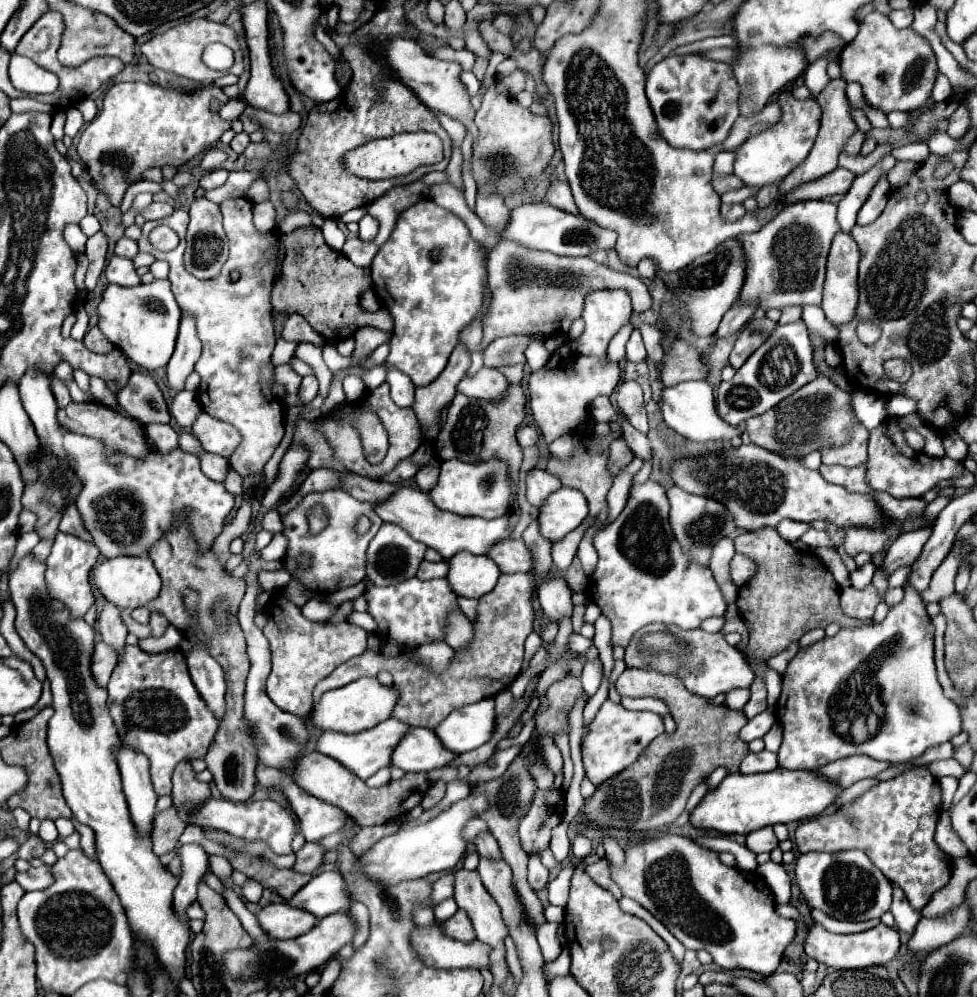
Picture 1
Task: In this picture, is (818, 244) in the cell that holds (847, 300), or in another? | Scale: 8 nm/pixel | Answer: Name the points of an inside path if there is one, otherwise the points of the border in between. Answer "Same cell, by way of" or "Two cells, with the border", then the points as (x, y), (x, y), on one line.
Two cells, with the border (820, 306), (820, 304), (822, 303), (823, 291), (825, 288), (826, 262), (828, 259), (828, 254), (831, 248), (833, 237), (840, 230)

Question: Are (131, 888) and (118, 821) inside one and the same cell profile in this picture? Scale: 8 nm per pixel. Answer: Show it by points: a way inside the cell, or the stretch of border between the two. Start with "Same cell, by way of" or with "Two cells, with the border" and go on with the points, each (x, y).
Same cell, by way of (126, 866)

